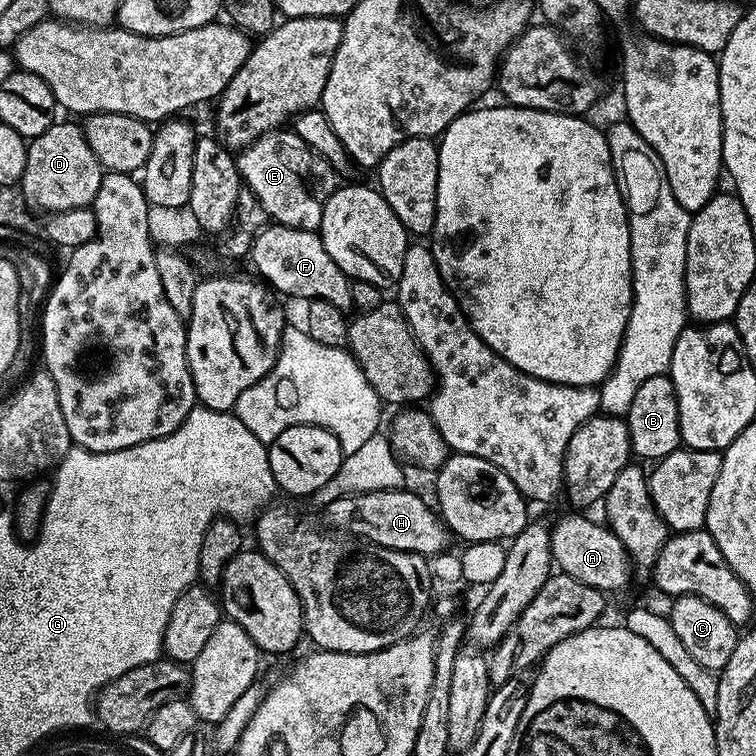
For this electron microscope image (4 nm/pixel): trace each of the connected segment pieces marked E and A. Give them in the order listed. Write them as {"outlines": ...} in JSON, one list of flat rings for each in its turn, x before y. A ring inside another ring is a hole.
{"outlines":[[[267,132,259,136,250,147,239,149,236,171,240,174,243,187,249,188,256,195,256,200,271,223,290,226,294,230,319,232,324,205,321,197,316,197,304,185,304,176,300,173,300,159,307,152,306,142,302,142,296,132]],[[572,514,564,516,555,525,551,525,552,562,563,575,578,578,578,582,586,582,599,592,611,594,620,592,633,579,632,562,628,559,628,551,622,546,620,539,599,519,591,520,588,514]]]}

